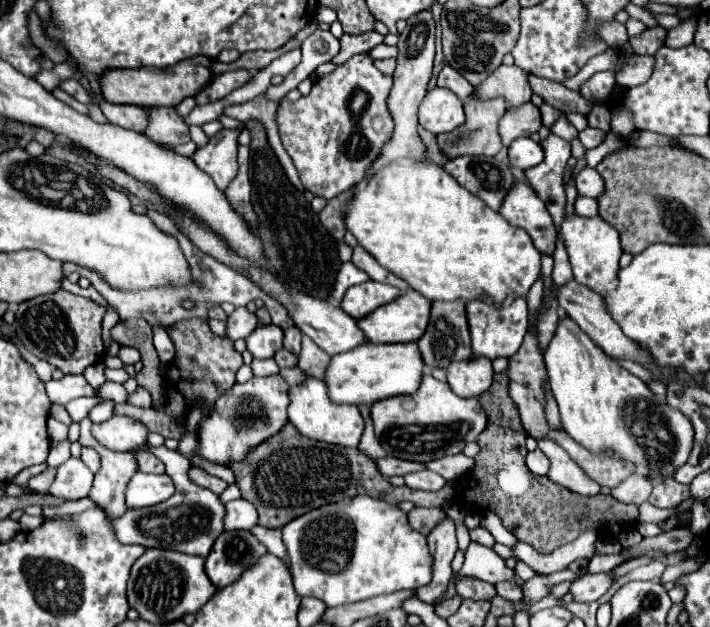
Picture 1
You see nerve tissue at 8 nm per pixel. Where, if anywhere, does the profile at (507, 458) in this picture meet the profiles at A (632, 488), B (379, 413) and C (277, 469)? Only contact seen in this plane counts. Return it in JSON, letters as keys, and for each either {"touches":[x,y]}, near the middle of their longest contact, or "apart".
{"A":{"touches":[622,501]},"B":{"touches":[486,416]},"C":{"touches":[453,490]}}

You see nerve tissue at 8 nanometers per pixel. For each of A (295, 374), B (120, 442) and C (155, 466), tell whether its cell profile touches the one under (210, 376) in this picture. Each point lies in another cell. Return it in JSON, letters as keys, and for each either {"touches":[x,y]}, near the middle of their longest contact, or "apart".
{"A":"apart","B":{"touches":[134,419]},"C":"apart"}

